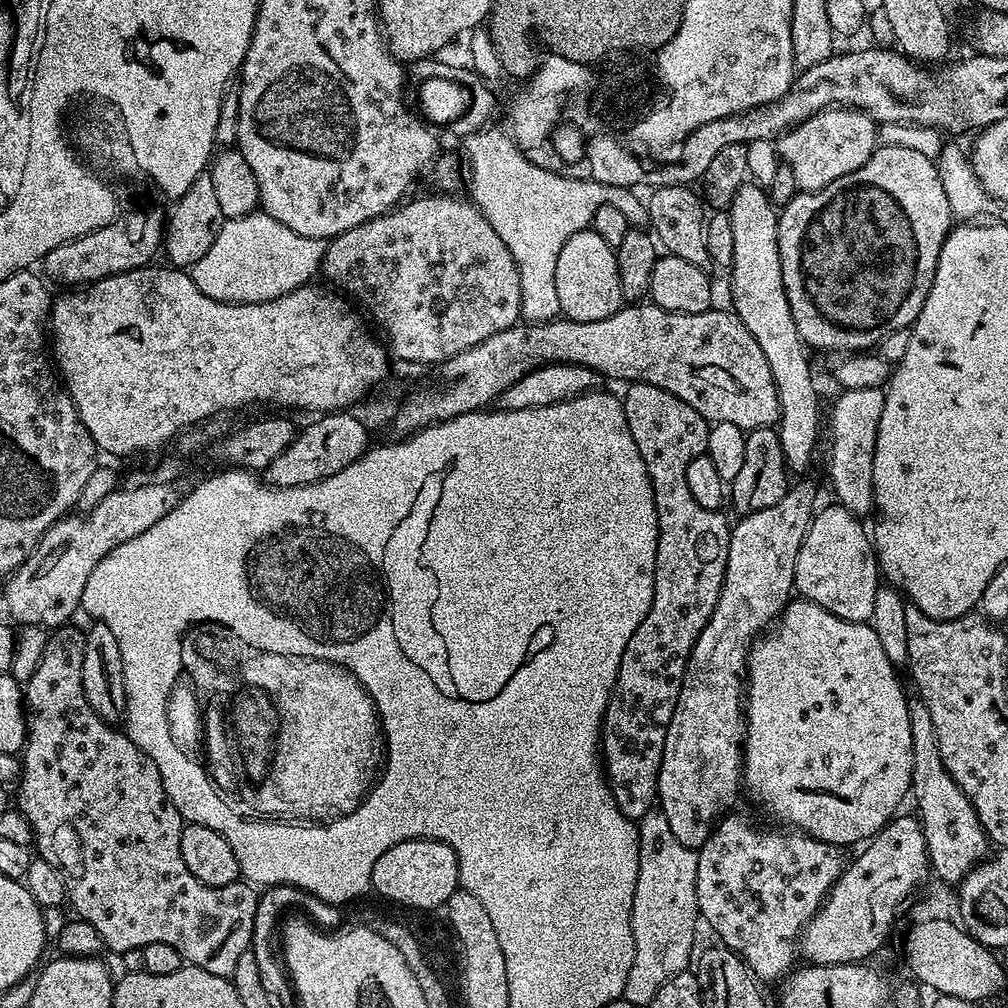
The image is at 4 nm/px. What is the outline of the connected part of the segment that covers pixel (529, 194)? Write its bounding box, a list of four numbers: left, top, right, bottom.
[466,127,646,322]

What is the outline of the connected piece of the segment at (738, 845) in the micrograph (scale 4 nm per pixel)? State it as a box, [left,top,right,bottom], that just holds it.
[696,816,846,982]

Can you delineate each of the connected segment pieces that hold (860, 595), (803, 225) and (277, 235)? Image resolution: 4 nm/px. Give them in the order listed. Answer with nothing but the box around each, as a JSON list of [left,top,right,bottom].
[[795,506,882,621],[778,145,954,354],[190,214,325,304]]

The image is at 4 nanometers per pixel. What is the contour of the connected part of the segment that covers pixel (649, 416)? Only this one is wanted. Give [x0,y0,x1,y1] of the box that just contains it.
[598,382,730,822]

